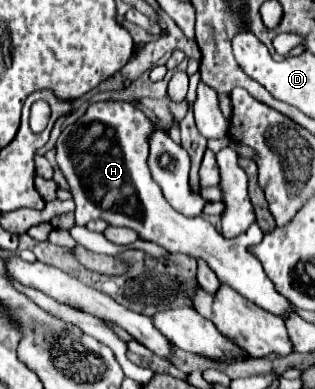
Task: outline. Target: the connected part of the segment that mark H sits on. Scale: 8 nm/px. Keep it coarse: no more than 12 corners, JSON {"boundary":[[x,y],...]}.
{"boundary":[[94,102],[56,142],[76,224],[100,218],[202,258],[220,284],[286,320],[250,248],[166,204],[146,164],[156,124]]}

